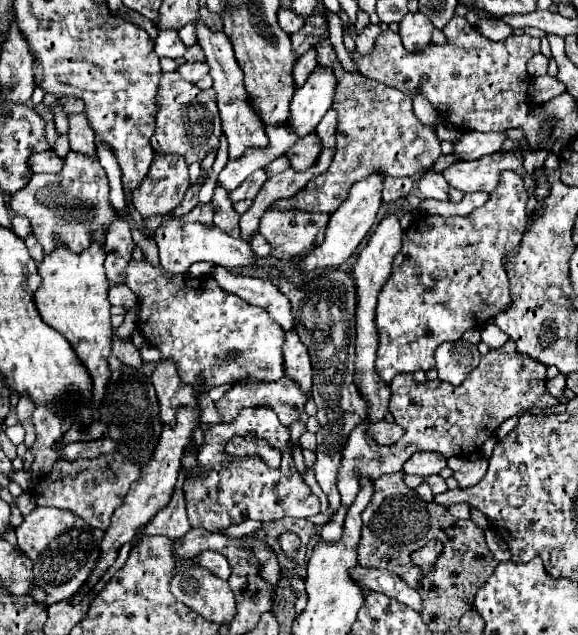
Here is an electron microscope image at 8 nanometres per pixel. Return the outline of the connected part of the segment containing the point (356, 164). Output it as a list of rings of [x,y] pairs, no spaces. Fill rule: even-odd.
[[[328,40],[320,42],[314,50],[318,52],[318,66],[332,68],[336,76],[336,94],[332,104],[332,110],[338,114],[334,158],[326,172],[312,178],[298,194],[274,202],[272,208],[280,212],[302,210],[332,214],[346,200],[350,186],[370,172],[382,170],[386,176],[394,178],[418,178],[420,172],[430,170],[442,154],[440,140],[434,128],[424,126],[414,116],[412,98],[406,96],[406,92],[378,84],[376,80],[366,80],[366,76],[358,72],[344,70]]]

